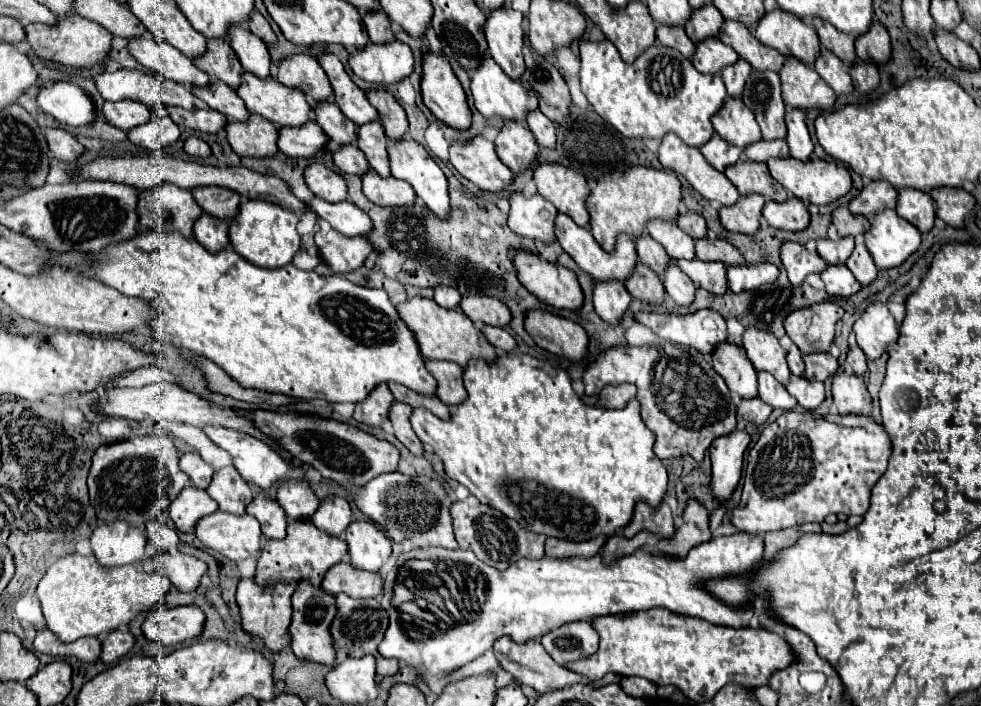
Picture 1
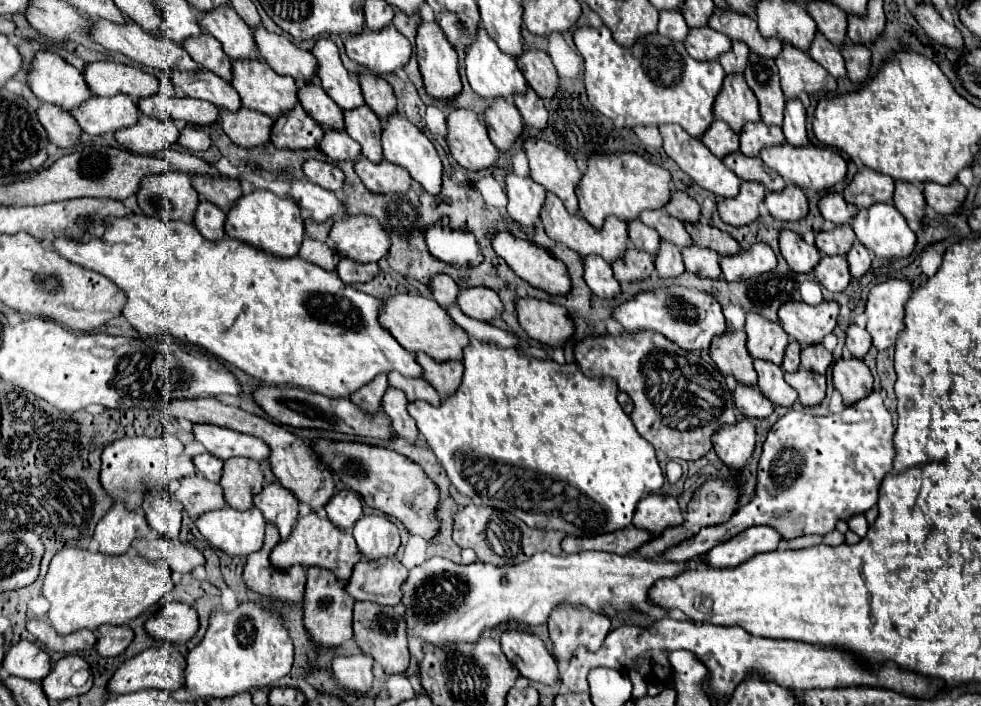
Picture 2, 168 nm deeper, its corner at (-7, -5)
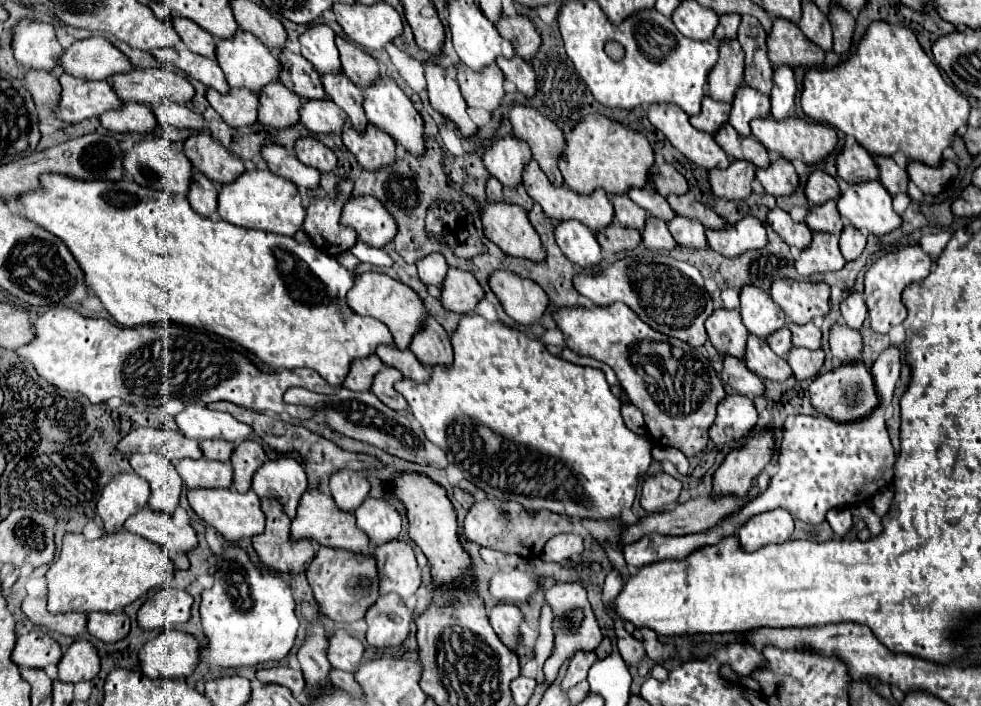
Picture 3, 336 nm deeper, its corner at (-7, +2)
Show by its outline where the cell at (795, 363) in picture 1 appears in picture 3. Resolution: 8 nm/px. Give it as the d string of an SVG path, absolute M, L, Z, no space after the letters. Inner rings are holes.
M787 327L779 329L777 333L773 333L769 339L767 339L769 347L777 353L777 355L787 355L791 349L793 349L793 343L791 343L791 331Z

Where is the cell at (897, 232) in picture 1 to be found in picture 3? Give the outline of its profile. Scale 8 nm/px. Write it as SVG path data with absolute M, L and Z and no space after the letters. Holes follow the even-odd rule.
M879 181L845 185L837 209L845 221L867 235L883 237L901 227L901 217L891 205L891 195Z

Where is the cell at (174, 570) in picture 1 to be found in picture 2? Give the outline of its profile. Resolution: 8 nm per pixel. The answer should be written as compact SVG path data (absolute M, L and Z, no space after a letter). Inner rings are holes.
M149 532L145 538L133 542L135 552L143 554L149 560L167 560L173 572L191 572L195 566L203 566L203 554L189 542L169 540L157 532Z

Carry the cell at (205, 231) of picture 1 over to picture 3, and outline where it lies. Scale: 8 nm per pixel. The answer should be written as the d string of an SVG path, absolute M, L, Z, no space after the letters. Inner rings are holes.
M195 173L189 189L189 203L199 215L213 217L217 213L217 187L203 173Z

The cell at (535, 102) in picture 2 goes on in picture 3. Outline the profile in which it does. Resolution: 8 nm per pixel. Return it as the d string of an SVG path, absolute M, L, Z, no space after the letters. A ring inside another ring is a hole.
M515 55L513 59L503 59L503 57L499 57L497 65L499 65L499 69L503 71L505 79L511 81L511 83L515 83L515 87L517 87L519 93L523 93L525 97L535 97L537 79L535 79L533 67L531 67L527 61L523 61L523 59L517 57L517 55Z

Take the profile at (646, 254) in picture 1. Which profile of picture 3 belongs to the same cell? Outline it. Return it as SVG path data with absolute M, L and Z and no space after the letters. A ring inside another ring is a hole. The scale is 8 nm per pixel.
M615 195L615 197L611 197L611 203L615 207L615 221L621 227L633 227L637 231L643 229L645 219L647 219L645 209L635 205L627 195Z

